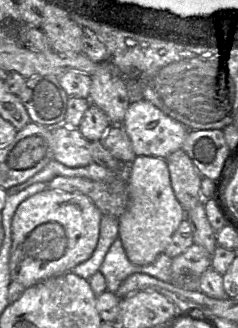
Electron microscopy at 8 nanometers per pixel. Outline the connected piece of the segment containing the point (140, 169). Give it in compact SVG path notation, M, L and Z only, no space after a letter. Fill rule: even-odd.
M136 156L126 168L126 184L128 205L118 218L119 238L133 264L149 265L164 253L186 212L174 194L165 158Z

